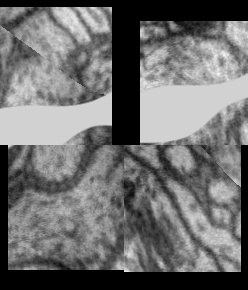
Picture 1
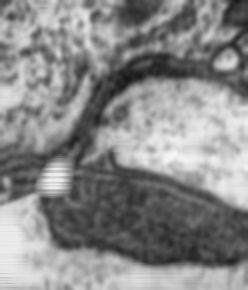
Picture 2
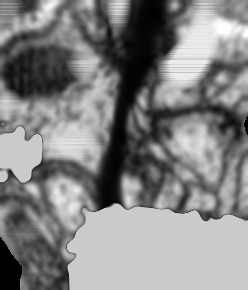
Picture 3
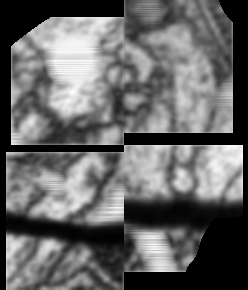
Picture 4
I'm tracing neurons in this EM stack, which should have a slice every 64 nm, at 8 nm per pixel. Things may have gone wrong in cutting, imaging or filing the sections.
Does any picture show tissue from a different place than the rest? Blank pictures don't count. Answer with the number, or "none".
2

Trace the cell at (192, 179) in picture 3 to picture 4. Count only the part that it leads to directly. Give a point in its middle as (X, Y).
(112, 74)

